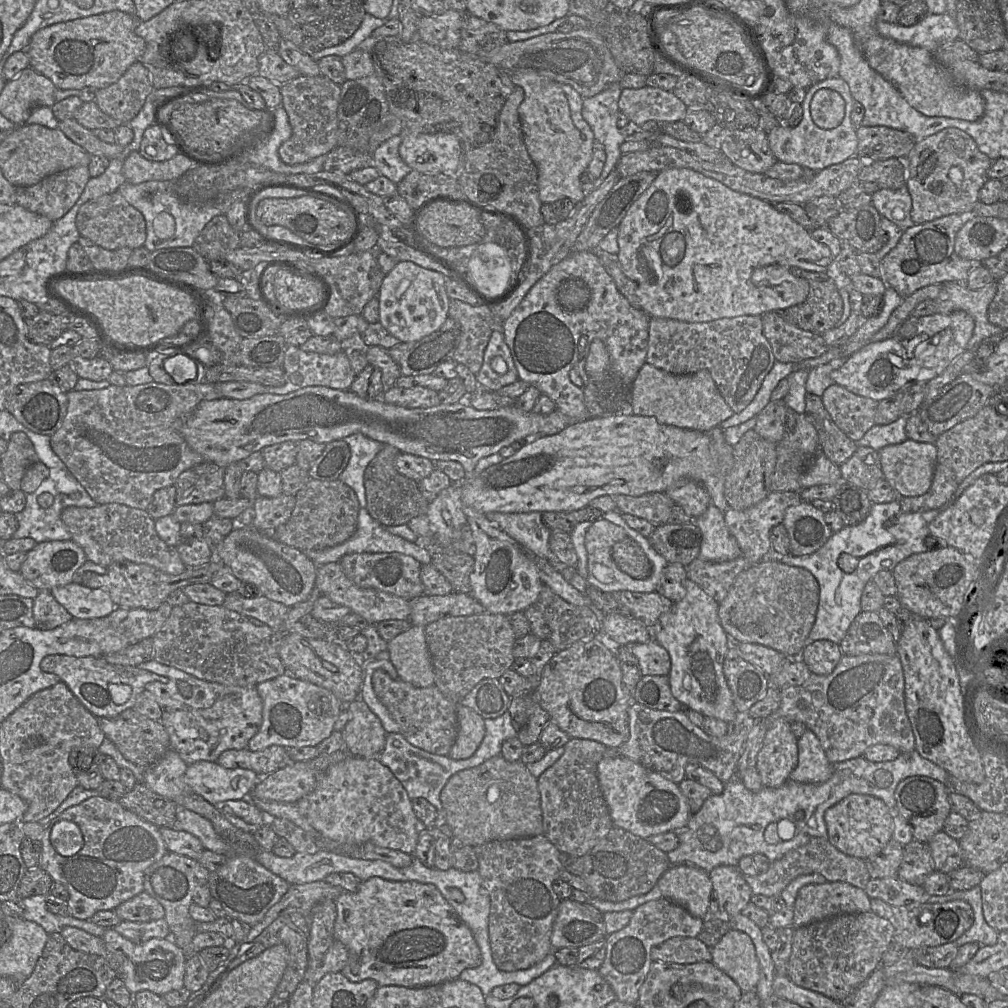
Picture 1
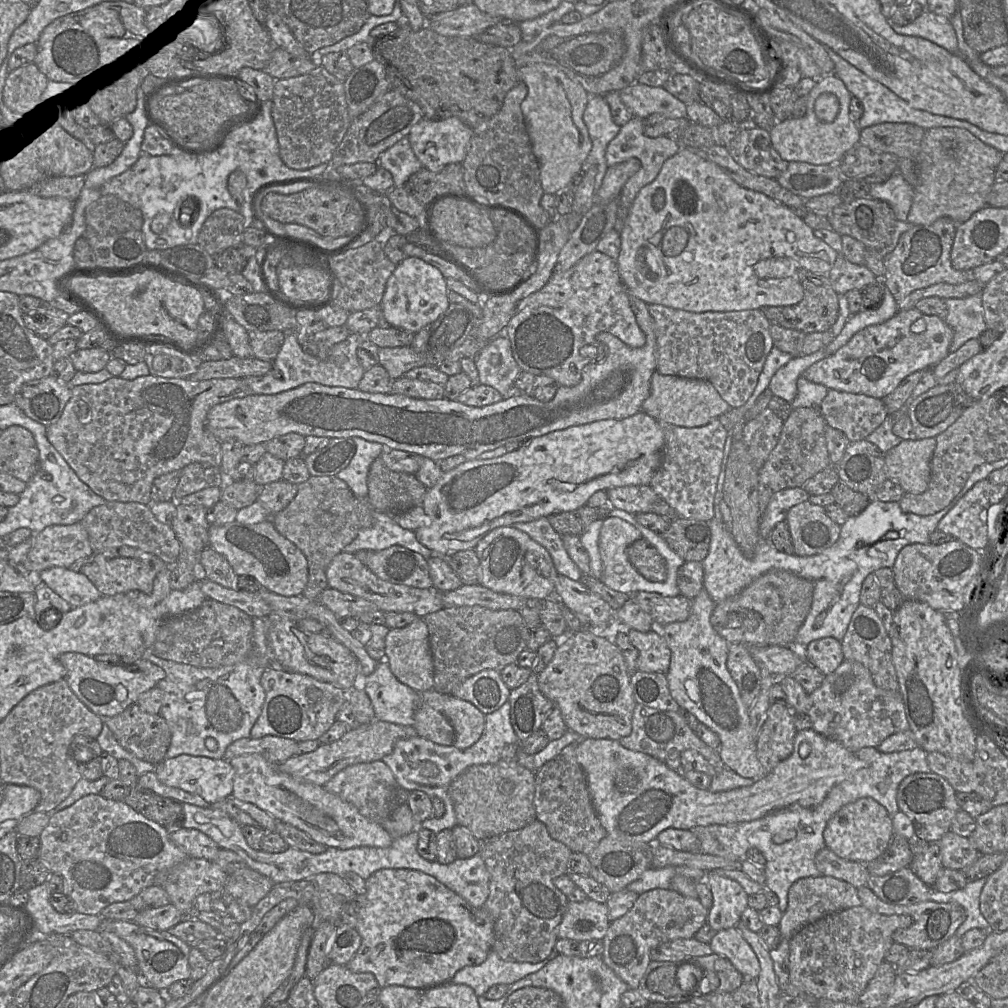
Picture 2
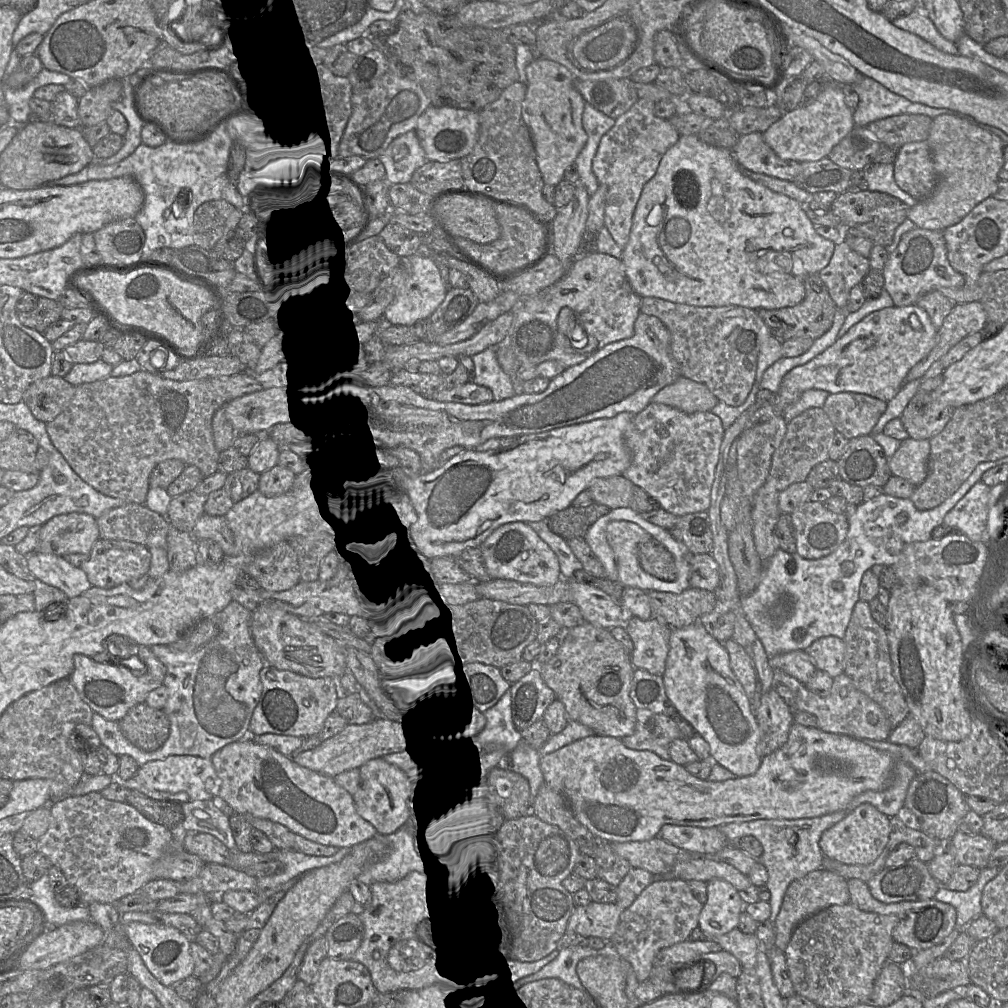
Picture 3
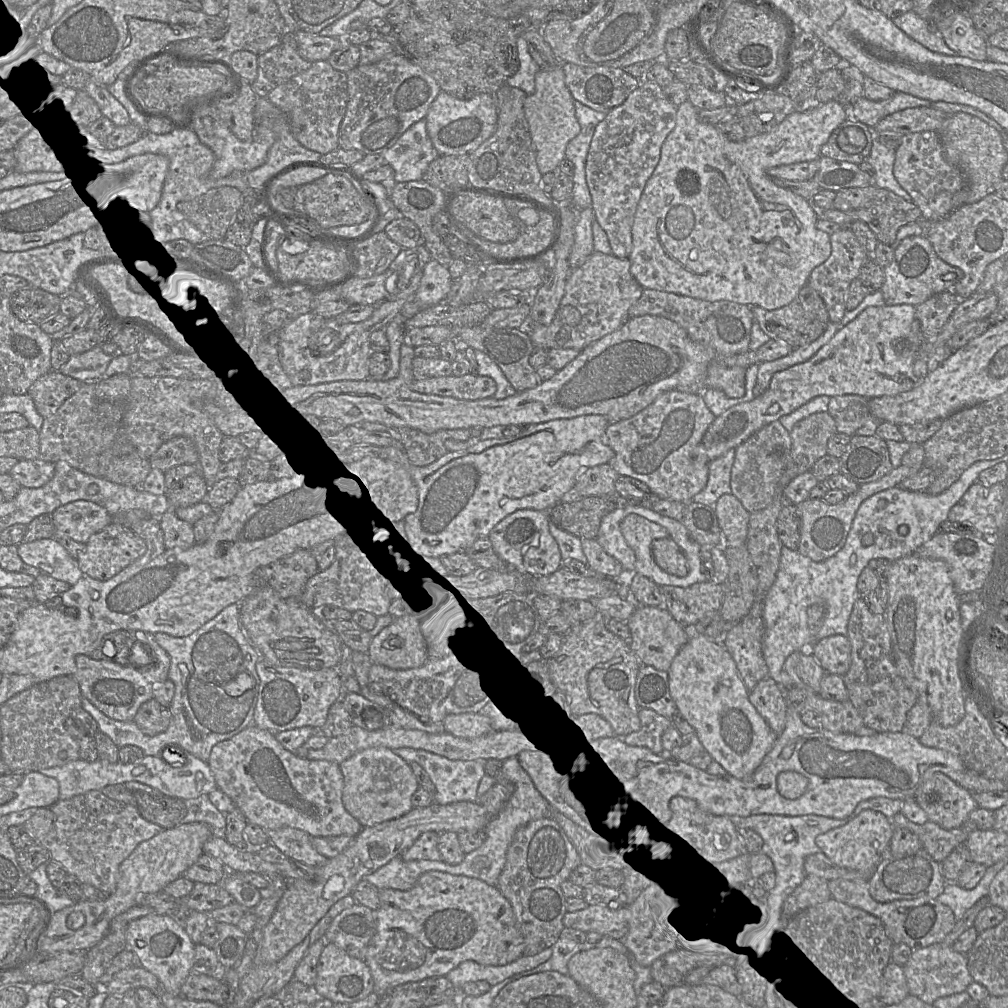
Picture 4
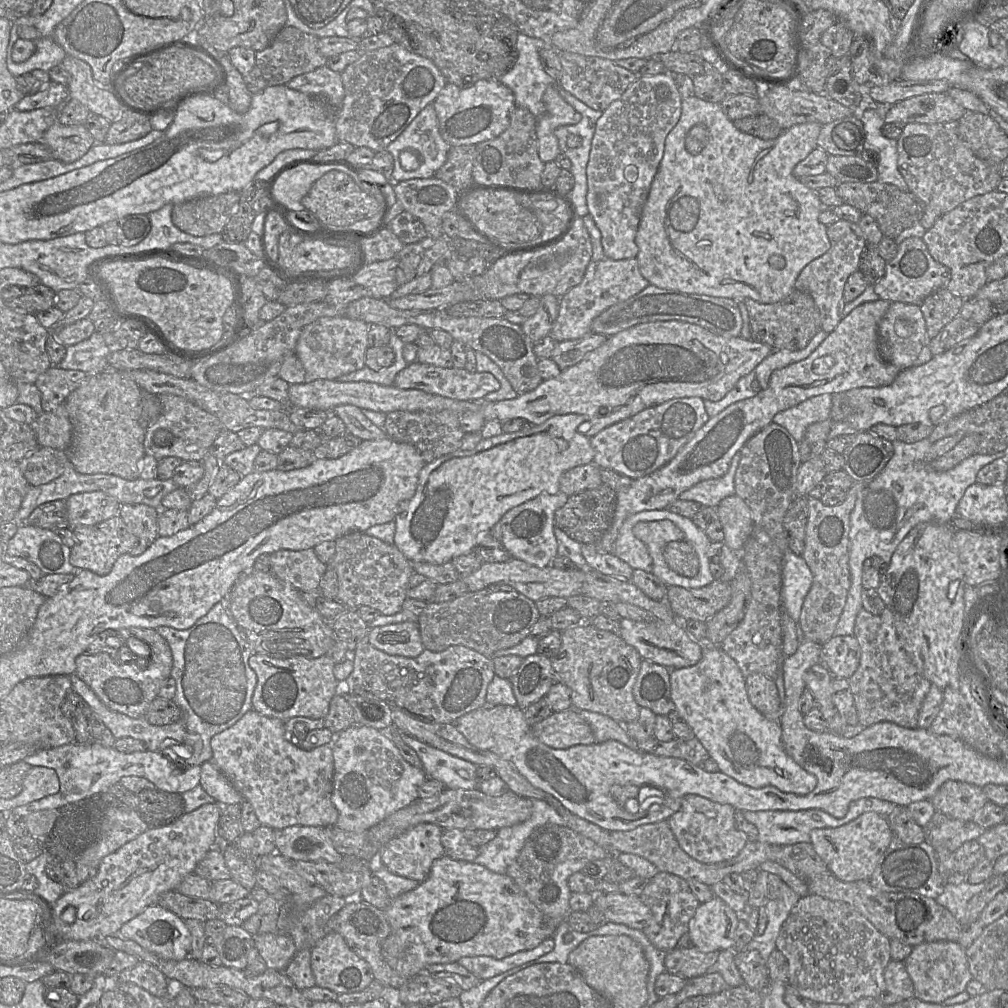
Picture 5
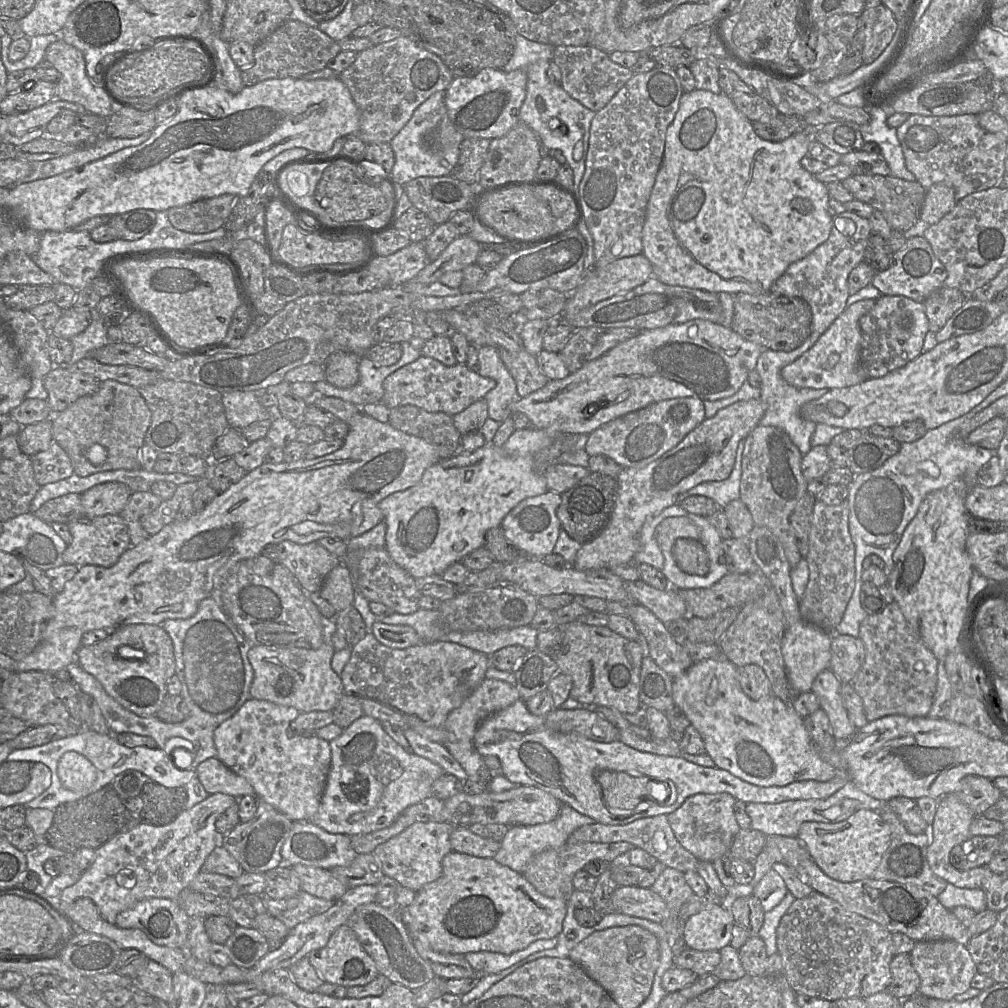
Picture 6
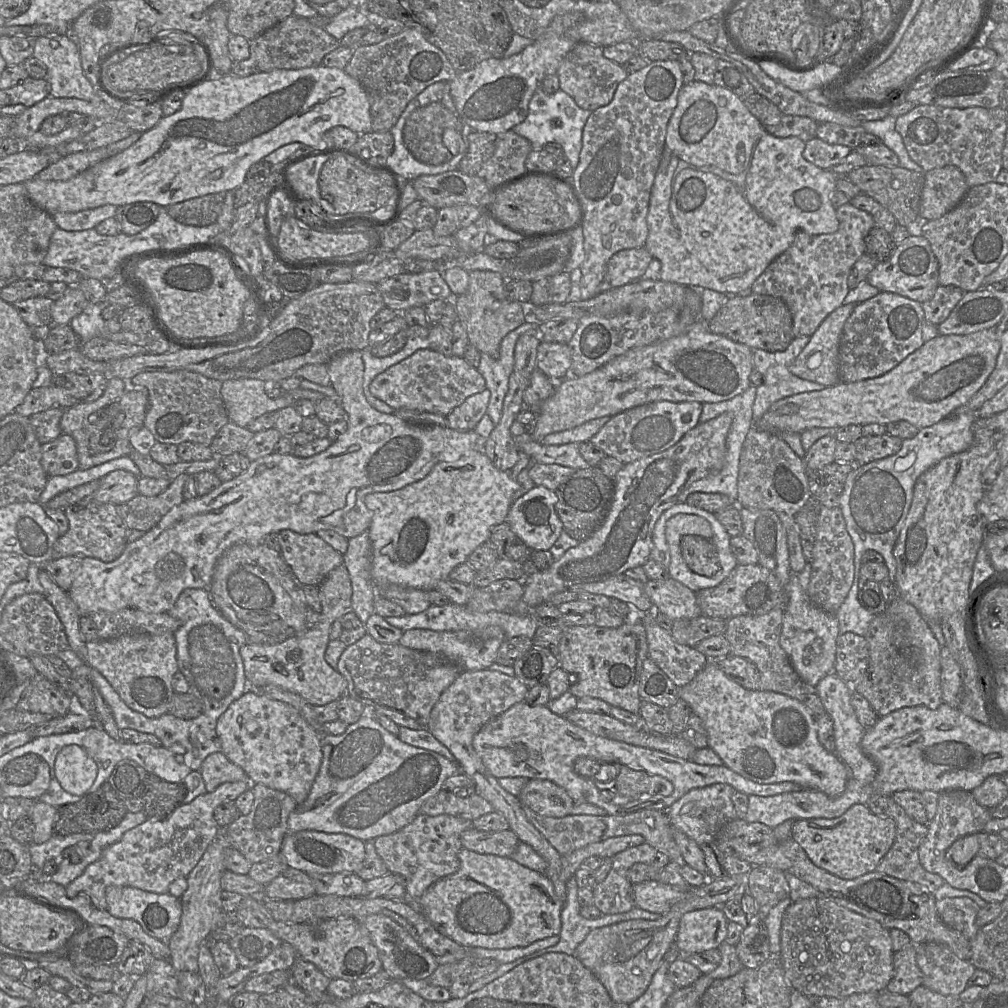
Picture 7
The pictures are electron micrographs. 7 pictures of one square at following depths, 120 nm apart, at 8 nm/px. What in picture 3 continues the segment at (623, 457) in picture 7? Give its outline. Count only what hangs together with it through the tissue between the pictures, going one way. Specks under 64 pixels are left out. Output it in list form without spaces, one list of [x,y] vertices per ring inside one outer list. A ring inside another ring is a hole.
[[[650,402],[642,411],[634,414],[624,433],[631,463],[622,476],[644,489],[658,501],[661,508],[676,516],[708,511],[724,434],[721,419],[711,411],[687,414],[665,404]]]

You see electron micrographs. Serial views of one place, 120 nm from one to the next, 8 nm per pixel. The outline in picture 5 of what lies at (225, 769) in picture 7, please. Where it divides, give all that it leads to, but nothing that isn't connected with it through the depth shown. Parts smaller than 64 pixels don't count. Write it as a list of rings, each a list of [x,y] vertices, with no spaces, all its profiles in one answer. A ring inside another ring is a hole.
[[[207,761],[201,765],[200,784],[221,805],[241,805],[244,801],[242,795],[212,761]]]

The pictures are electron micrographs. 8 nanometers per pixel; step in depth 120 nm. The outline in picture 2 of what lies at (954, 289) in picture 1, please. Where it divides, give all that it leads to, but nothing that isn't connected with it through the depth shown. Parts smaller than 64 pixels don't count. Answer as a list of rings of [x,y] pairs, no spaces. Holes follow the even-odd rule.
[[[982,292],[966,298],[944,299],[947,306],[945,318],[953,330],[953,340],[949,351],[954,352],[970,339],[979,336],[988,329],[984,319]]]

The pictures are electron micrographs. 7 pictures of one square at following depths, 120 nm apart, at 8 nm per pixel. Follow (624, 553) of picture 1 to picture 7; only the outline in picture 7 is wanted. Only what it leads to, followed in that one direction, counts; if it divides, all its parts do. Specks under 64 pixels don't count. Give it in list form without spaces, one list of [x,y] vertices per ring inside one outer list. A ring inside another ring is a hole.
[[[685,535],[681,539],[681,552],[687,566],[701,577],[719,574],[718,551],[711,539],[699,535]]]

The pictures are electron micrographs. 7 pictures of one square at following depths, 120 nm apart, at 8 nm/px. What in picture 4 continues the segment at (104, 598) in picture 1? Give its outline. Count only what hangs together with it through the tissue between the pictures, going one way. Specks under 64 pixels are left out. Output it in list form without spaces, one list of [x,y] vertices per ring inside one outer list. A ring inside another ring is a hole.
[[[53,538],[22,542],[17,545],[17,553],[22,561],[37,568],[40,574],[75,585],[84,575],[77,560]]]

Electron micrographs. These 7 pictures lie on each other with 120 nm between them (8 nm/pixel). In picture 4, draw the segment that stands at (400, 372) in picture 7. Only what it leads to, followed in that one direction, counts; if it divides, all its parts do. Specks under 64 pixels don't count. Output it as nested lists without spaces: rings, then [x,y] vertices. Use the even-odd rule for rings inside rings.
[[[466,374],[459,377],[451,375],[414,380],[411,383],[411,389],[429,395],[479,400],[493,397],[497,386],[489,376]]]

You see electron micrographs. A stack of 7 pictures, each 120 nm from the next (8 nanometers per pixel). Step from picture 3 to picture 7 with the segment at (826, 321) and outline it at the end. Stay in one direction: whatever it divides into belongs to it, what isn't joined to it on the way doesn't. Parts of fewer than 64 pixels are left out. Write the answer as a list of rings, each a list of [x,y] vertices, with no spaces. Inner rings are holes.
[[[755,293],[736,294],[707,323],[707,328],[715,334],[725,336],[752,349],[769,352],[784,351],[795,338],[793,318],[785,302],[777,297]]]

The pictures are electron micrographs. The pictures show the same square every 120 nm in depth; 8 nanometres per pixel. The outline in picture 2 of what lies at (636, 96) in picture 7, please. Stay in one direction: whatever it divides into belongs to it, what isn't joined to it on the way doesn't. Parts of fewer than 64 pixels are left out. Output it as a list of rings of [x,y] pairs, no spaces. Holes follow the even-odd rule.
[[[634,116],[621,126],[617,136],[609,142],[606,148],[605,159],[608,167],[627,161],[630,158],[637,158],[641,162],[640,169],[623,185],[618,197],[618,212],[614,230],[619,233],[624,227],[625,220],[640,190],[656,179],[664,162],[675,155],[682,147],[676,139],[668,136],[648,137],[644,134],[644,128],[645,119]]]

